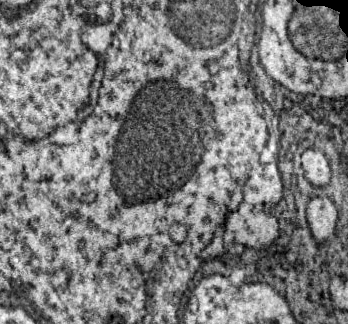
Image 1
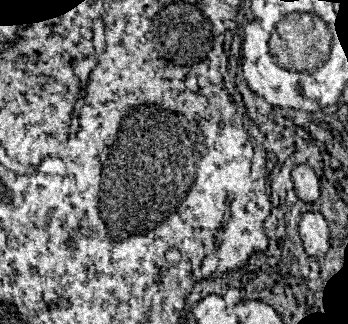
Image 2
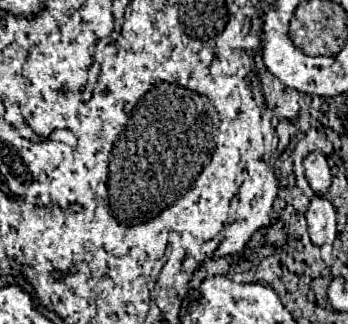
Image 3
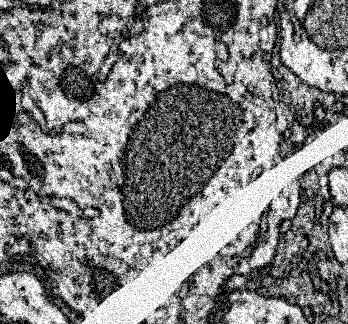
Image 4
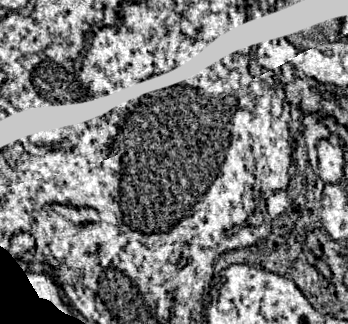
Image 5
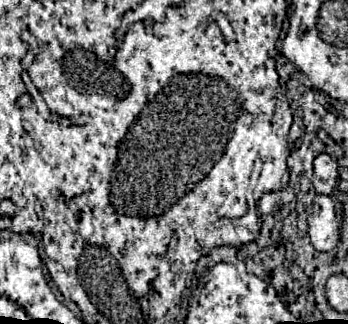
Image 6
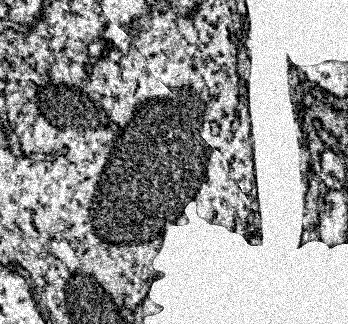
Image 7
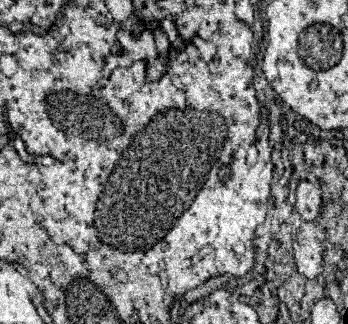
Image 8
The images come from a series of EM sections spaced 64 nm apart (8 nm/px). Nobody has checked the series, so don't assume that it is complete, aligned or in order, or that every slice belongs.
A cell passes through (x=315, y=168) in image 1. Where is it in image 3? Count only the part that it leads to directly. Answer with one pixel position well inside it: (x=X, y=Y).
(x=317, y=170)

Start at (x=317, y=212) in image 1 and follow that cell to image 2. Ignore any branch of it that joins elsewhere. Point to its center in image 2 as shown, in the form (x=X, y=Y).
(x=314, y=228)

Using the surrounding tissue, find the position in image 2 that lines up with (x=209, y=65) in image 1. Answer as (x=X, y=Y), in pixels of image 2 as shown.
(x=192, y=86)

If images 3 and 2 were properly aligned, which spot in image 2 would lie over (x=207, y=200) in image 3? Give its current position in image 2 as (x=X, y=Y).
(x=198, y=220)

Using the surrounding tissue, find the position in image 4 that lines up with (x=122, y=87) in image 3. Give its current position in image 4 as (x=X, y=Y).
(x=137, y=82)

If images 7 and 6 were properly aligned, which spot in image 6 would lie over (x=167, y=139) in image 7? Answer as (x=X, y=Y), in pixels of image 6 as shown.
(x=192, y=115)

